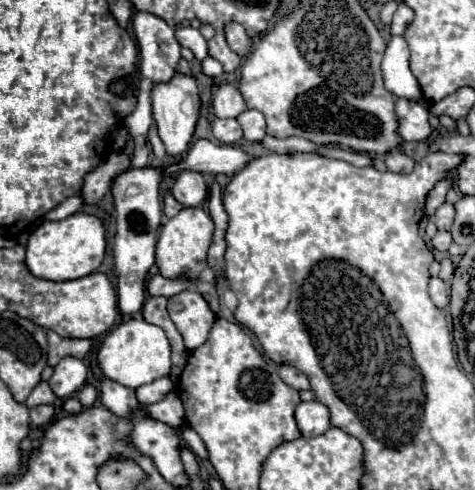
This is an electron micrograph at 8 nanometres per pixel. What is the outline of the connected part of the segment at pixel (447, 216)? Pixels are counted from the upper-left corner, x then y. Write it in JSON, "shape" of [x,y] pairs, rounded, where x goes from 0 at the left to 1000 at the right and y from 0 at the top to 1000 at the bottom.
{"shape":[[[933,416],[928,424],[920,424],[916,433],[916,457],[924,469],[949,469],[949,457],[954,457],[954,441],[958,441],[958,424],[954,416]]]}

